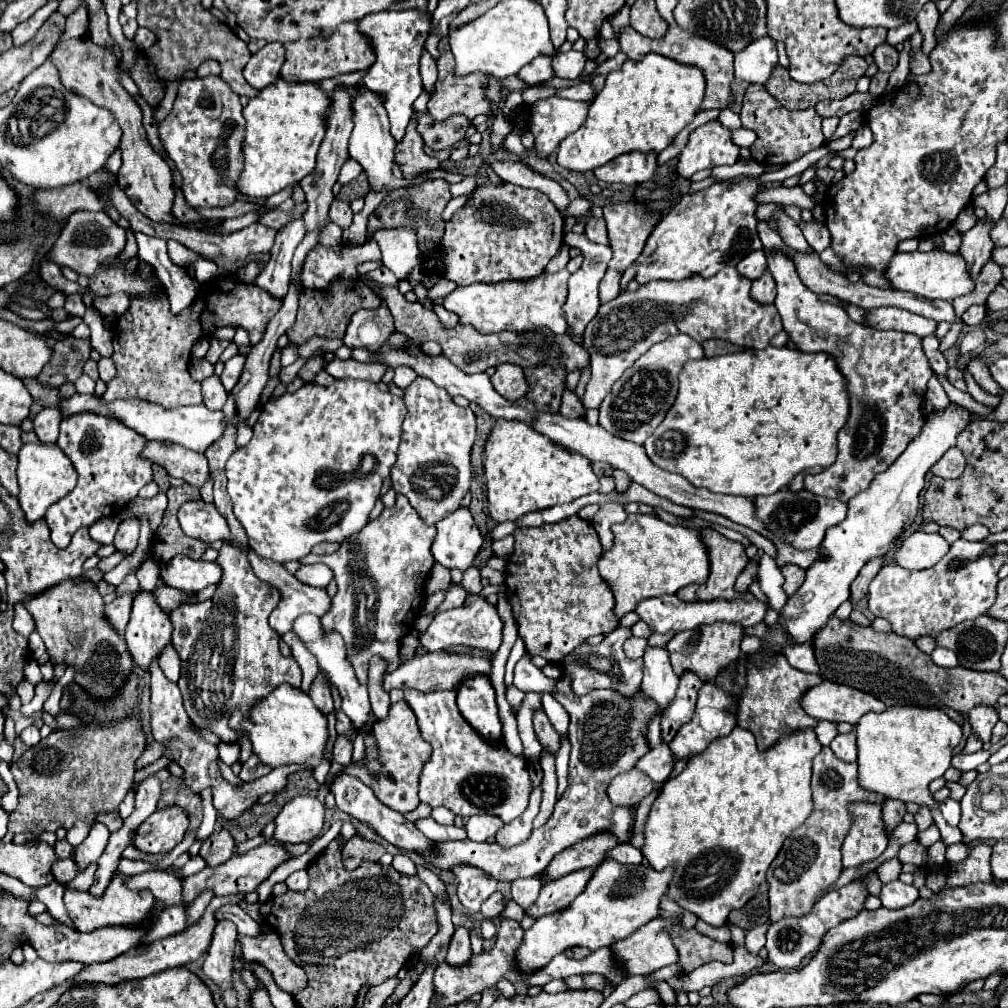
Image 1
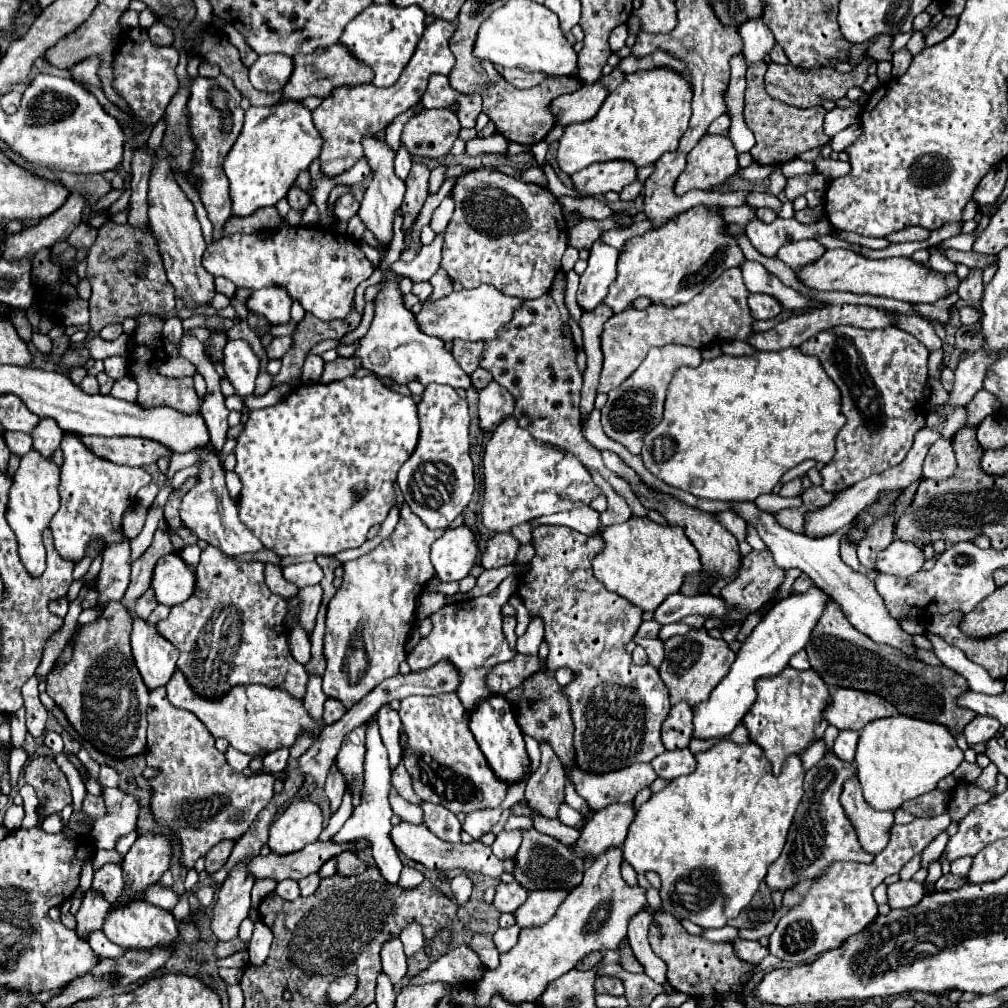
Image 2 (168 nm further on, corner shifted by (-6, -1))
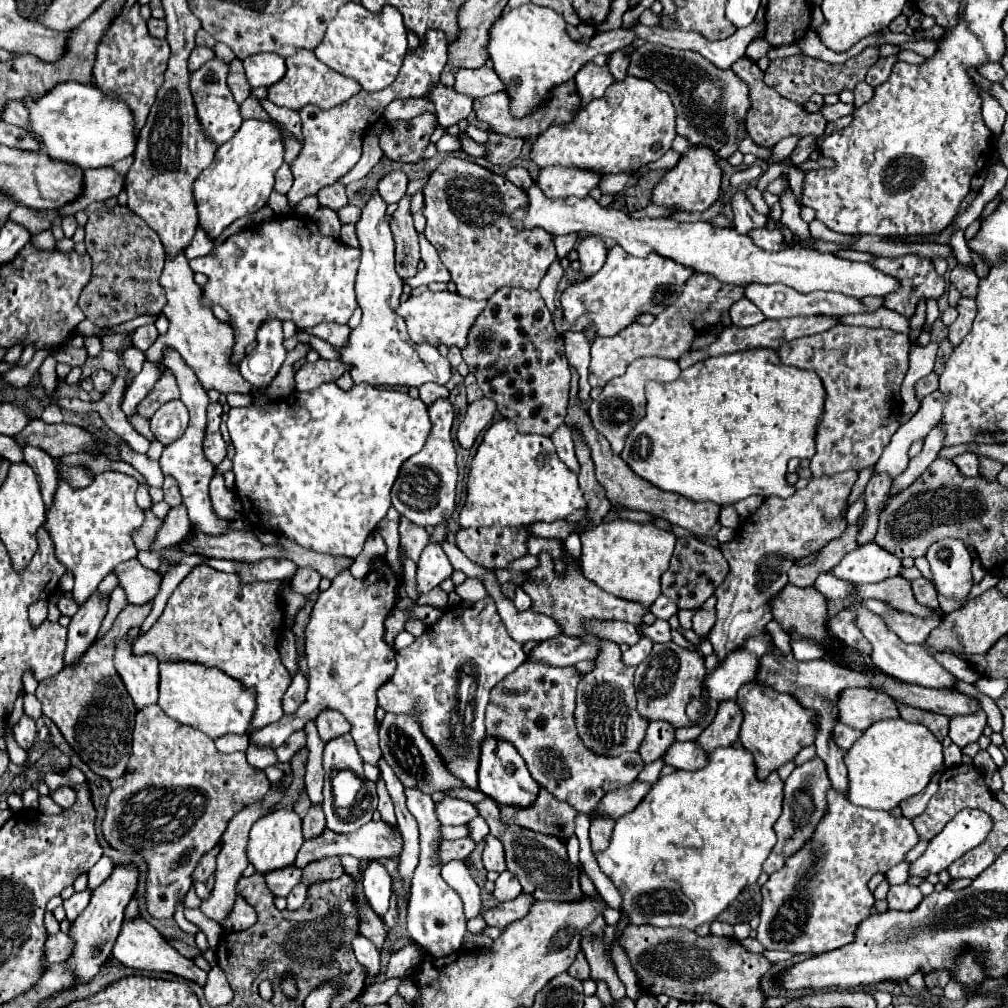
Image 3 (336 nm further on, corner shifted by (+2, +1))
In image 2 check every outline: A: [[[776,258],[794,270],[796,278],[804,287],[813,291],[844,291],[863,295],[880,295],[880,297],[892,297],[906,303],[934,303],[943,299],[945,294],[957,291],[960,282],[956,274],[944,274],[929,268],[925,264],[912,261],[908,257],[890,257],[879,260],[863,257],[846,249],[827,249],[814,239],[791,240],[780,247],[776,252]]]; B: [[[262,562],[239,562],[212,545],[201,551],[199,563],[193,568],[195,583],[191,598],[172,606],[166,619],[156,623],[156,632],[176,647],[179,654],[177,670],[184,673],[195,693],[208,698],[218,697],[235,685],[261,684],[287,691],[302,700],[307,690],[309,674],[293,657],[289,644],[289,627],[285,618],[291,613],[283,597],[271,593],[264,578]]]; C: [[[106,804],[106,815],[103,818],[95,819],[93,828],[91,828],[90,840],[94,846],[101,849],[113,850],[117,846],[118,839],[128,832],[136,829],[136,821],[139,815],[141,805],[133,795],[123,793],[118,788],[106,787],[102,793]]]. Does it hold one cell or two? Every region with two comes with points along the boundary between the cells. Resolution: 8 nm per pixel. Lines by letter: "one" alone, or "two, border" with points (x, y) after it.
A: two, border (826, 251), (816, 260), (805, 263), (794, 270)
B: one
C: one

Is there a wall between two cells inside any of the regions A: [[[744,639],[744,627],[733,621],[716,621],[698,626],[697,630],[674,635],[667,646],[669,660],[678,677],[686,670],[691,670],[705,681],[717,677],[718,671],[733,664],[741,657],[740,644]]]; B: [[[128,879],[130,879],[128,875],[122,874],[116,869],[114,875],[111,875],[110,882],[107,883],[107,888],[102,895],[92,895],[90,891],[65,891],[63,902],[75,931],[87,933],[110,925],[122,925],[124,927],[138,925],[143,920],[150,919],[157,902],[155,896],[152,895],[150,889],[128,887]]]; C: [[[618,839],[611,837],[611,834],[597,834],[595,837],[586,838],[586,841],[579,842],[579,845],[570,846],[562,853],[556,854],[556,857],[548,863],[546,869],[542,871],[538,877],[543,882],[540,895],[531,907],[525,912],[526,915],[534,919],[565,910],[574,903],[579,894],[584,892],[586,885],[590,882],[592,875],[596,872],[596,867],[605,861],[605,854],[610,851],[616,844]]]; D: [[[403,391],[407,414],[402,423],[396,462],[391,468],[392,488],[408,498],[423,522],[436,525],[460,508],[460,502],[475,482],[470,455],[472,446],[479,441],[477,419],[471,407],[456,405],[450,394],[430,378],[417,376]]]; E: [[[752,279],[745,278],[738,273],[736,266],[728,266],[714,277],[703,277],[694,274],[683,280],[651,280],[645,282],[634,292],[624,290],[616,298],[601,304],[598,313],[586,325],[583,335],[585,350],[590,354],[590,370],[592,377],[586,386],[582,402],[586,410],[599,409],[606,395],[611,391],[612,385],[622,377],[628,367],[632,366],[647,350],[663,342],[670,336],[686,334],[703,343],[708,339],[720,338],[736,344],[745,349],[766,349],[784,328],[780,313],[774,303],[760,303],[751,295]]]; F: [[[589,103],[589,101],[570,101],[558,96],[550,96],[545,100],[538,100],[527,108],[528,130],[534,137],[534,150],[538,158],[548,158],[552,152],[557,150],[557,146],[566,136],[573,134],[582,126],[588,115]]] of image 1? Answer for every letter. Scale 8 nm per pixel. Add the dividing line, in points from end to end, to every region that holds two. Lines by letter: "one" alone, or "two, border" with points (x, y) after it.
A: one
B: one
C: two, border (595, 867), (576, 869), (562, 877), (543, 882)
D: one
E: one
F: one

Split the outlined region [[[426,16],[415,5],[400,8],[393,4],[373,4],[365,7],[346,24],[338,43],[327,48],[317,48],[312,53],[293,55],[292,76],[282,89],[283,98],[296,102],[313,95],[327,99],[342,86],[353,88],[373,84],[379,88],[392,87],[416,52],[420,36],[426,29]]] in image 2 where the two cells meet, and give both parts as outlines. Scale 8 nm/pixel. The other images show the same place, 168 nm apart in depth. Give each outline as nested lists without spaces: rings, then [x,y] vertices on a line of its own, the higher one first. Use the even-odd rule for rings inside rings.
[[[373,4],[365,7],[360,14],[346,24],[344,32],[338,39],[338,44],[345,47],[345,50],[352,55],[352,58],[356,59],[356,62],[363,63],[364,66],[372,69],[372,84],[375,87],[392,87],[416,52],[420,36],[426,29],[424,21],[426,16],[420,7],[415,5],[400,8],[393,4]]]
[[[338,43],[327,48],[317,48],[312,53],[296,53],[293,55],[293,71],[290,80],[284,85],[282,95],[285,100],[300,102],[307,97],[327,99],[334,90],[345,86],[353,88],[372,84],[373,71],[363,63],[356,62],[345,47]]]

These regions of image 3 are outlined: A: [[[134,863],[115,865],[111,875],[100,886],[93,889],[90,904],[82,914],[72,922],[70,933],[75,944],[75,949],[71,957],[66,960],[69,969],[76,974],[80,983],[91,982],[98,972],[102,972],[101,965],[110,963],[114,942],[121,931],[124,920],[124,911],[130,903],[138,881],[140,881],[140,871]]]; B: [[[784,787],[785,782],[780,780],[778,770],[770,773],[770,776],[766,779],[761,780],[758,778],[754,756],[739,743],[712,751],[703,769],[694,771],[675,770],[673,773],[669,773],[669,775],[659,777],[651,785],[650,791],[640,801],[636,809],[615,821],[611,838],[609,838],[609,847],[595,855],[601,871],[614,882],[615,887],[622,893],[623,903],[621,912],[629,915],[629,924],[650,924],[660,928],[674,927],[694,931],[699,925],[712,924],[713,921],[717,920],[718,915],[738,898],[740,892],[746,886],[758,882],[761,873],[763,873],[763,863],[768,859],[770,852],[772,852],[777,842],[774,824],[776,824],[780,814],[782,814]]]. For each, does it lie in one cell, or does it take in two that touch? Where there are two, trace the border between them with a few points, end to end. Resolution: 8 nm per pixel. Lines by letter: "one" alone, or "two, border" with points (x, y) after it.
A: one
B: one

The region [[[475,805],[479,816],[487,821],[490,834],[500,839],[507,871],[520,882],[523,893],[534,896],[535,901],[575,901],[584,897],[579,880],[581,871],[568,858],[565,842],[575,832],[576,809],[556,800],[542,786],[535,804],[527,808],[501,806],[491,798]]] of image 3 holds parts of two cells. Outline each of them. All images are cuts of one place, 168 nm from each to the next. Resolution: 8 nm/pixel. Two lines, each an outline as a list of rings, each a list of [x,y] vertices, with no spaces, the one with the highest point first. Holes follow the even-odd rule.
[[[539,786],[538,796],[532,806],[500,806],[500,811],[504,822],[556,837],[557,840],[566,840],[575,832],[576,809],[564,801],[556,800],[542,786]]]
[[[491,798],[476,803],[475,805],[479,816],[487,821],[490,827],[490,834],[495,834],[497,839],[500,839],[505,851],[507,871],[512,873],[518,882],[520,882],[523,893],[529,893],[529,896],[534,896],[535,901],[575,901],[581,900],[584,897],[579,880],[581,871],[568,858],[565,840],[557,840],[556,837],[504,822],[500,811],[501,805],[496,804],[496,801]]]

